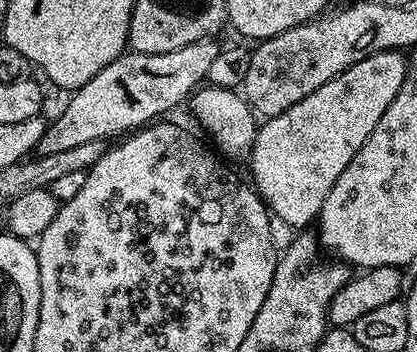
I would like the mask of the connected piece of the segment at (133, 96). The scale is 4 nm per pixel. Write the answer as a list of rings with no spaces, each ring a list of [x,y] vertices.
[[[214,39],[197,41],[163,53],[123,53],[108,63],[104,71],[92,75],[88,83],[69,94],[70,102],[63,107],[62,114],[55,121],[51,120],[44,135],[40,135],[37,156],[57,155],[59,151],[69,151],[84,143],[116,139],[166,115],[206,81],[220,48],[216,42]]]

